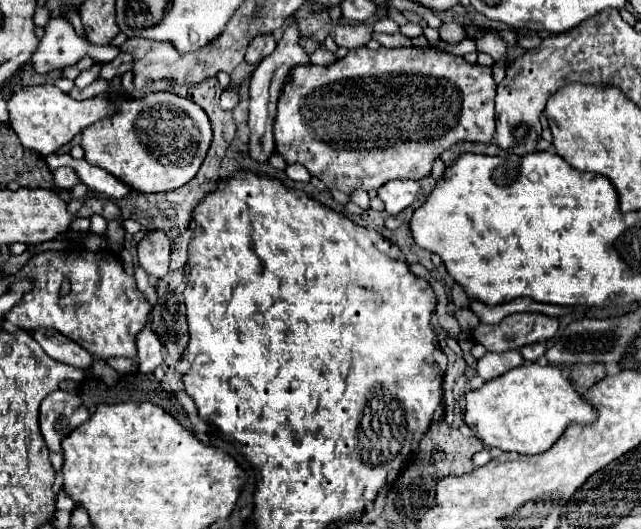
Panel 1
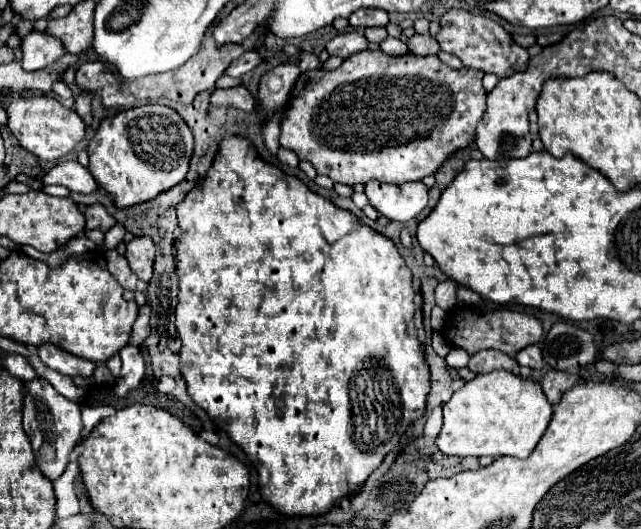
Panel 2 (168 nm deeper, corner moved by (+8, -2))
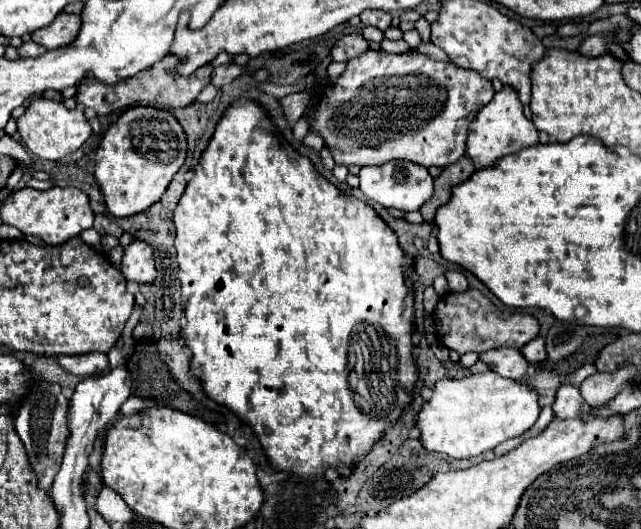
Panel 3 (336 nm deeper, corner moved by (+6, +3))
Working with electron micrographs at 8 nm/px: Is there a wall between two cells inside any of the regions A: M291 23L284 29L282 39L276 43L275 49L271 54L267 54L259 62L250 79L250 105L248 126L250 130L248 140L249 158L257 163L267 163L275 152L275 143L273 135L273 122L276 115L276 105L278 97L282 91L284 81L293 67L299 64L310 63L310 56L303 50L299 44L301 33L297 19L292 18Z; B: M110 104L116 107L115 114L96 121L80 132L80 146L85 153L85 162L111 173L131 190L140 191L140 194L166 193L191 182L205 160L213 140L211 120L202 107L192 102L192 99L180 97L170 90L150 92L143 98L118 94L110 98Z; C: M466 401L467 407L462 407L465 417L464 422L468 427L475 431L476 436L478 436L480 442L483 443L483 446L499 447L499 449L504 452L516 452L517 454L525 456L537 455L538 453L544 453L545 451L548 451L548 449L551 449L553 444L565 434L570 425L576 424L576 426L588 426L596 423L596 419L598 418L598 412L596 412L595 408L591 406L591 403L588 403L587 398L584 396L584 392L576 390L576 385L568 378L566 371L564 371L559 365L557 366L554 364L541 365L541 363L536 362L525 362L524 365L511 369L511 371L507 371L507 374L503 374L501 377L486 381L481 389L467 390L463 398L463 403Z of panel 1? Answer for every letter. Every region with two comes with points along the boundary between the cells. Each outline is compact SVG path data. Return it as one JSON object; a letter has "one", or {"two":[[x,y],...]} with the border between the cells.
{"A":"one","B":"one","C":"one"}

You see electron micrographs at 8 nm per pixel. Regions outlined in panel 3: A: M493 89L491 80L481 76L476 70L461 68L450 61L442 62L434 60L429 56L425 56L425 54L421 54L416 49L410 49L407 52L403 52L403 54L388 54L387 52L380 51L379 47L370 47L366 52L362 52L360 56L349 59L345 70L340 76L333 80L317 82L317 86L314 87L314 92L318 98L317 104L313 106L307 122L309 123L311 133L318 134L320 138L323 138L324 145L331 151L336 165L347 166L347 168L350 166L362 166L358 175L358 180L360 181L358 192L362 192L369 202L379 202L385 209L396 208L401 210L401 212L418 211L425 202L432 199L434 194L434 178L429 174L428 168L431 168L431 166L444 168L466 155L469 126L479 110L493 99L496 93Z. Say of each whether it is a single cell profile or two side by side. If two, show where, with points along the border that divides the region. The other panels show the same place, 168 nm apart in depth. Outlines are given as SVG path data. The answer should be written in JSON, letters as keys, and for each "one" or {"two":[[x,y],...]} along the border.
{"A":{"two":[[362,167],[385,163],[395,159],[405,159],[412,163],[418,163],[427,169]]}}

